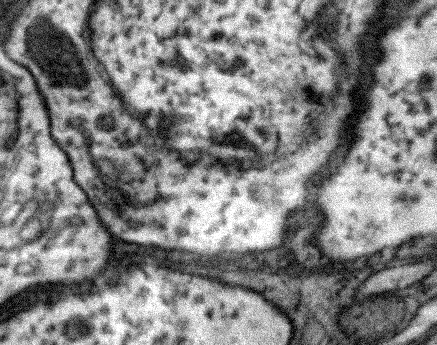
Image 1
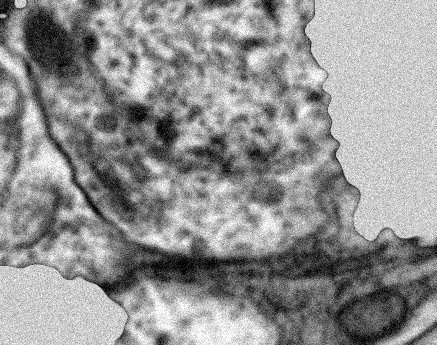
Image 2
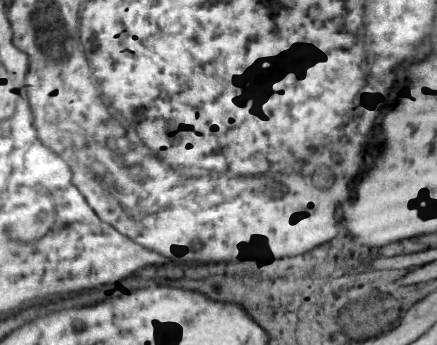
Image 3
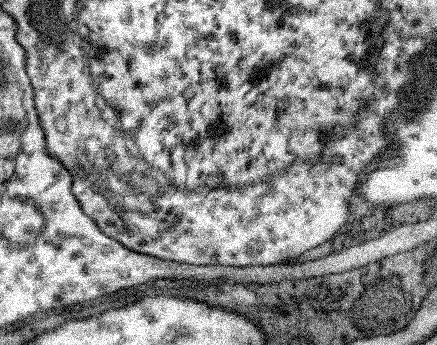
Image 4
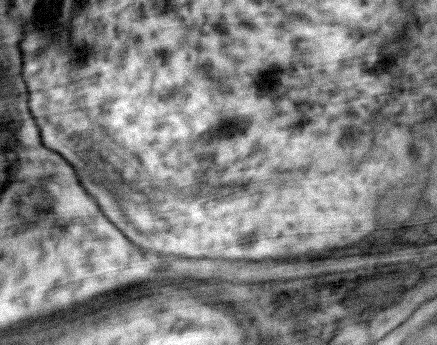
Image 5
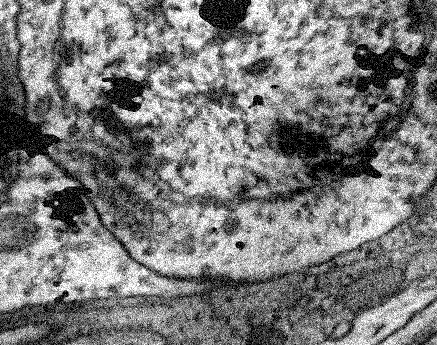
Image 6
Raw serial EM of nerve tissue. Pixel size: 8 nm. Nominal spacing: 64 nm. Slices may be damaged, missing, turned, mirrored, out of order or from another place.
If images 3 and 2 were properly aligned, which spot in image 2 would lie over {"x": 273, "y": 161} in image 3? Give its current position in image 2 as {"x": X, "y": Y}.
{"x": 272, "y": 162}

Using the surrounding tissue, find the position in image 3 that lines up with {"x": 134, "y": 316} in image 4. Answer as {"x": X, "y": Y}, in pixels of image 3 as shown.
{"x": 135, "y": 313}

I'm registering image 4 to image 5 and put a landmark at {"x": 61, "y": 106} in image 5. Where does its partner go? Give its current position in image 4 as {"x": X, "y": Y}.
{"x": 68, "y": 106}

